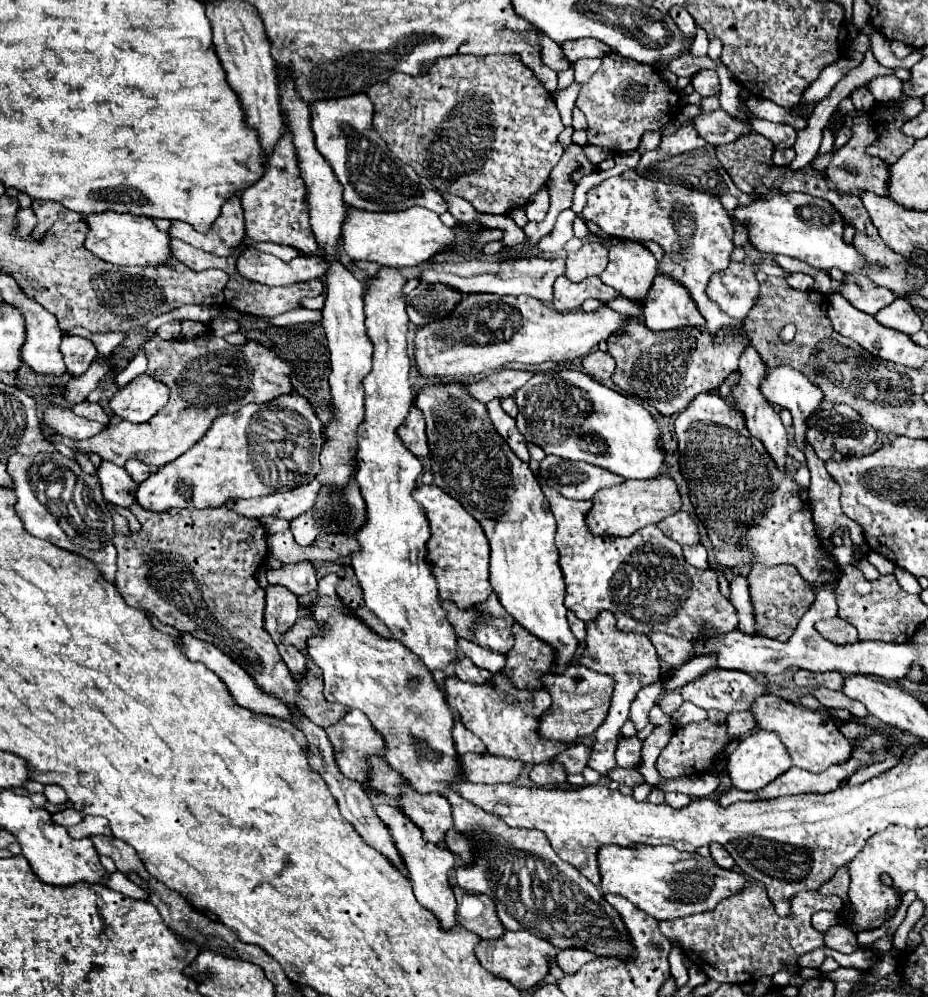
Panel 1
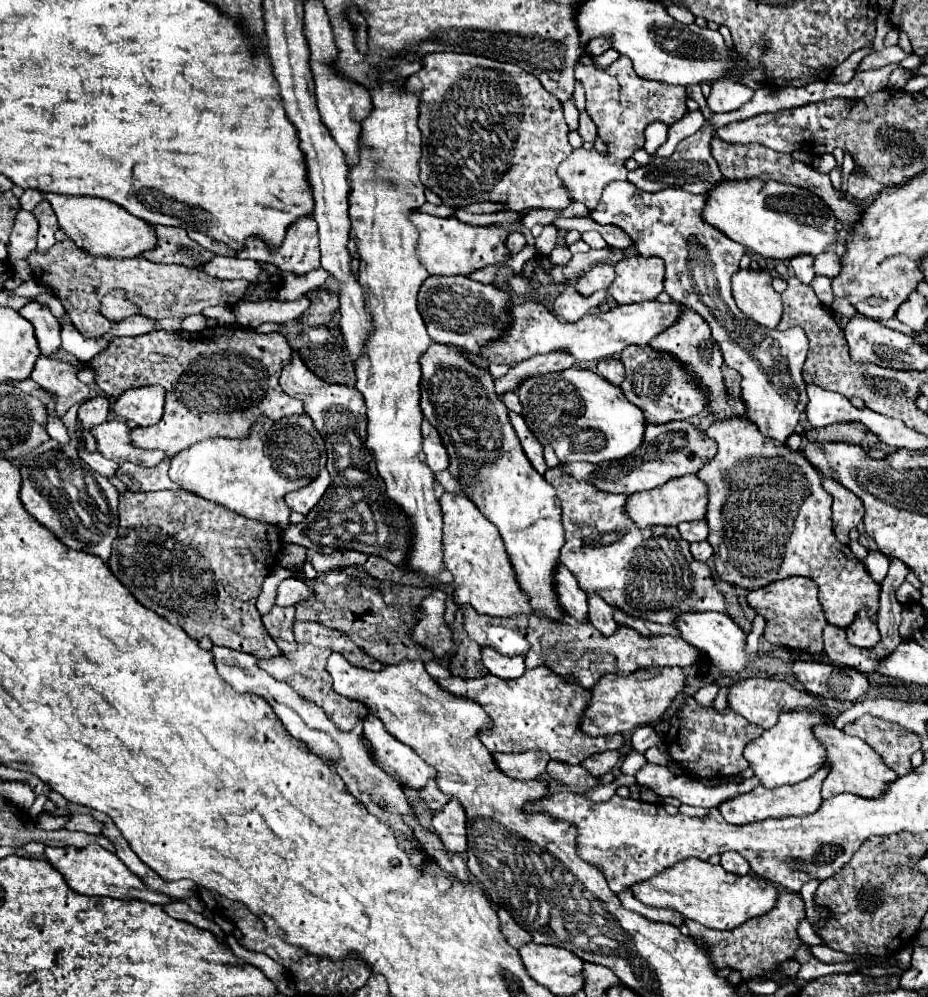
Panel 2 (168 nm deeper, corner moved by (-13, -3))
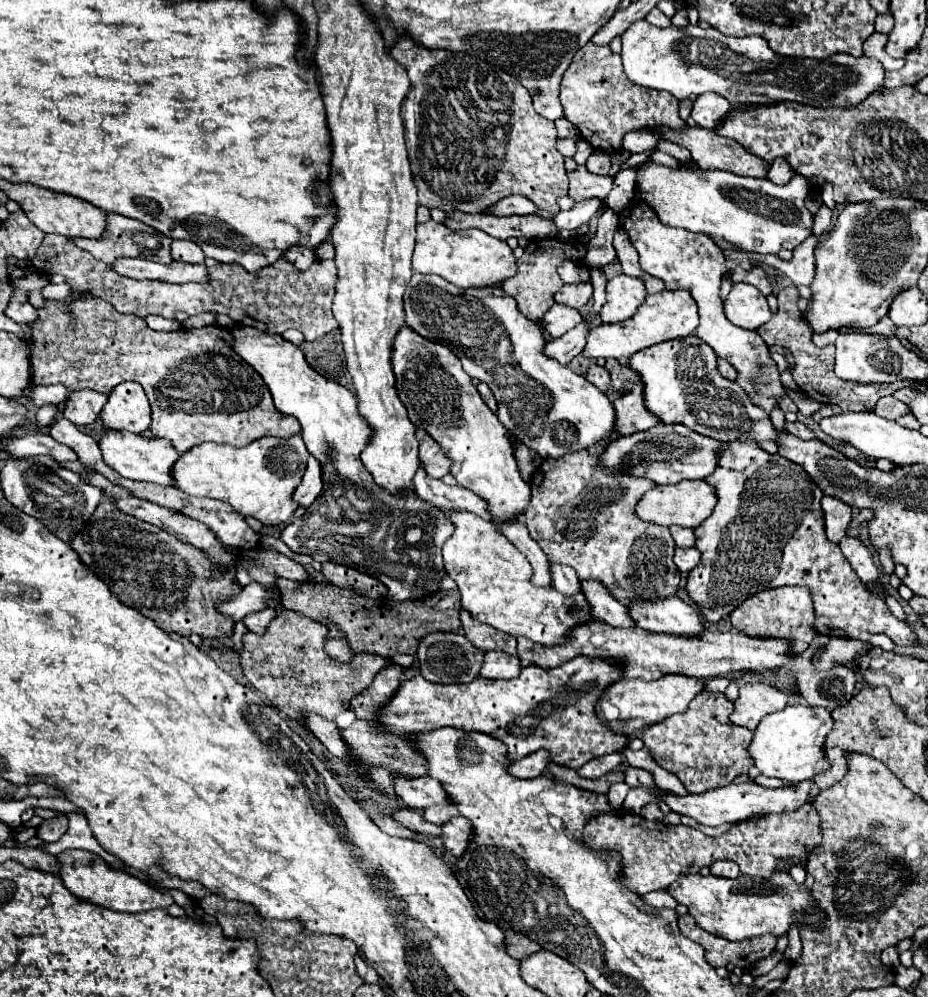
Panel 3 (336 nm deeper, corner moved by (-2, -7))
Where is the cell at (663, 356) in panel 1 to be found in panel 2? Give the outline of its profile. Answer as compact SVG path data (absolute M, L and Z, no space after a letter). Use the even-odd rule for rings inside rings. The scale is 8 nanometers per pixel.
M627 347L621 353L621 361L627 369L625 381L621 383L623 395L645 411L645 419L649 423L669 423L689 419L699 415L709 407L709 391L697 383L695 375L687 371L687 367L673 359L673 355L655 351L653 347Z

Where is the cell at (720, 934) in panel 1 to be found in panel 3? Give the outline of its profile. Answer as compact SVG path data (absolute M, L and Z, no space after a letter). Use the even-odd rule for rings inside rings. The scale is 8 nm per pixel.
M688 913L678 919L678 927L680 927L682 935L686 935L688 939L692 939L704 947L704 951L710 955L710 965L714 969L726 967L728 963L732 967L748 969L776 949L774 935L762 935L762 937L744 939L744 941L718 939L706 931L702 931L702 927L698 927L694 917Z

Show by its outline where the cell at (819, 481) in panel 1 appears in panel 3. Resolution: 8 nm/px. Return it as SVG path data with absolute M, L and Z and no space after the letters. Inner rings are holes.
M824 495L822 499L822 511L826 519L826 535L832 543L840 543L840 539L846 535L848 523L850 523L850 505L840 503L834 497Z

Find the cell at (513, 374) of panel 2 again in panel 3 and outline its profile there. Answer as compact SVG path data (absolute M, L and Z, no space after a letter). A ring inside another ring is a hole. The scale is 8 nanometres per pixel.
M582 321L580 325L570 329L564 337L546 343L546 355L550 355L552 359L556 359L562 365L568 365L576 355L582 353L588 333L590 333L590 325Z

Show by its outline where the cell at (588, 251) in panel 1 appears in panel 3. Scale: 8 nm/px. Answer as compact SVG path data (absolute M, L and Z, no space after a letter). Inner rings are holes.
M582 283L582 285L564 285L554 295L554 301L560 303L560 305L582 309L588 303L590 297L592 297L592 285L590 283Z

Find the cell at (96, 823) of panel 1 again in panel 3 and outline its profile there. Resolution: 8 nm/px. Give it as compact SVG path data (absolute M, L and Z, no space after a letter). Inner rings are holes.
M54 817L54 819L46 819L42 821L42 825L36 829L36 837L46 841L46 843L52 843L52 841L58 841L68 829L68 819L66 817Z

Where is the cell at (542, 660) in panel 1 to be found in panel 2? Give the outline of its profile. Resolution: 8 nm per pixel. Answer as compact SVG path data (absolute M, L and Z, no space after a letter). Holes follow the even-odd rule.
M529 615L527 641L533 645L527 653L527 661L531 661L535 655L537 661L531 663L545 665L553 673L571 679L585 689L593 687L593 683L597 683L597 679L605 671L613 671L617 675L629 675L641 667L673 667L673 665L687 667L691 663L705 661L705 655L701 655L701 651L697 651L693 645L685 643L679 637L671 635L641 637L637 635L637 631L621 625L621 631L617 631L617 635L605 639L603 635L597 635L597 631L593 631L591 623L577 623L575 619L569 619L569 615L561 623Z

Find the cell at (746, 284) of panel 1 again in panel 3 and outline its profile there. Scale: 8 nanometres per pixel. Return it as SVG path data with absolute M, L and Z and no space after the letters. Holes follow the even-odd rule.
M736 283L732 287L728 299L724 301L724 313L730 323L750 331L756 331L772 317L766 297L748 283Z

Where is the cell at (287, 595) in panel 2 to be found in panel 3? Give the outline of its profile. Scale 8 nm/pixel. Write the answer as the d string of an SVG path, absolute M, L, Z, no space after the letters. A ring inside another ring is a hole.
M250 583L244 585L240 593L228 597L228 599L220 599L214 603L216 611L222 615L228 615L234 619L234 623L238 623L240 619L244 619L250 611L260 611L266 607L266 599L276 597L278 589L264 589L258 583Z

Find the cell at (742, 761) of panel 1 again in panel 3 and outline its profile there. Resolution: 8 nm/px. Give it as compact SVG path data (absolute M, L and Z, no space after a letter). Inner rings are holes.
M788 705L782 711L766 715L758 729L754 731L754 739L750 743L750 755L754 759L754 765L760 769L766 777L778 777L790 783L800 783L806 779L812 779L814 775L828 771L830 761L824 753L824 739L832 731L834 719L830 711L822 707L810 707L810 705Z

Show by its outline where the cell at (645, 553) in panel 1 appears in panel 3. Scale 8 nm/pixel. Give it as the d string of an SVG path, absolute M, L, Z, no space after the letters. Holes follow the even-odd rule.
M586 449L566 453L558 459L544 459L540 467L532 475L532 499L526 507L526 527L530 537L546 551L548 559L556 563L566 563L574 567L580 579L598 579L602 581L610 593L614 593L620 603L626 607L634 599L656 599L666 595L676 595L680 573L674 567L672 553L674 553L674 539L670 531L662 525L642 521L634 507L642 499L642 495L654 487L650 479L634 477L628 473L612 473L606 467L600 467L600 455L592 455Z

